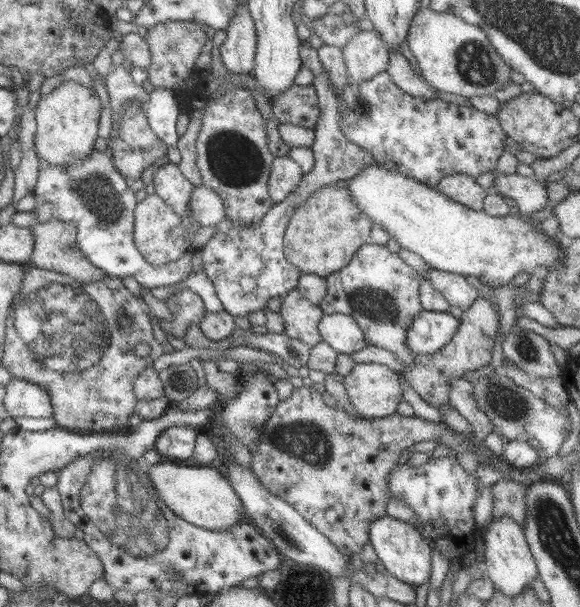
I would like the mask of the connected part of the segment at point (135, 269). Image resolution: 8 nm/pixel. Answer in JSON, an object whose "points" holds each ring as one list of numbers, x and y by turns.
{"points":[[92,149,89,155,76,159,73,163,51,166,40,161,37,170,37,179,32,194,34,195,33,212,36,213,35,222,48,222,58,220,61,222,73,222,77,233,76,243,81,254,97,269,101,269,106,275,125,279,133,277,139,285,145,289,167,287,174,283,184,281,189,274,189,249,180,259,153,267,143,259,135,243,133,242,134,209,137,205,134,193,129,189,130,182,123,177,112,164,110,149,95,152]]}

